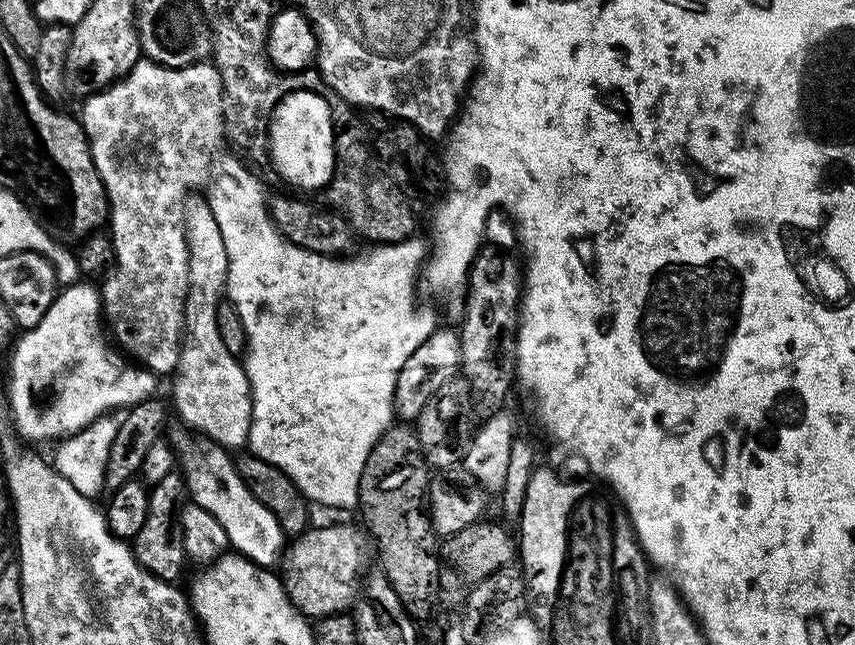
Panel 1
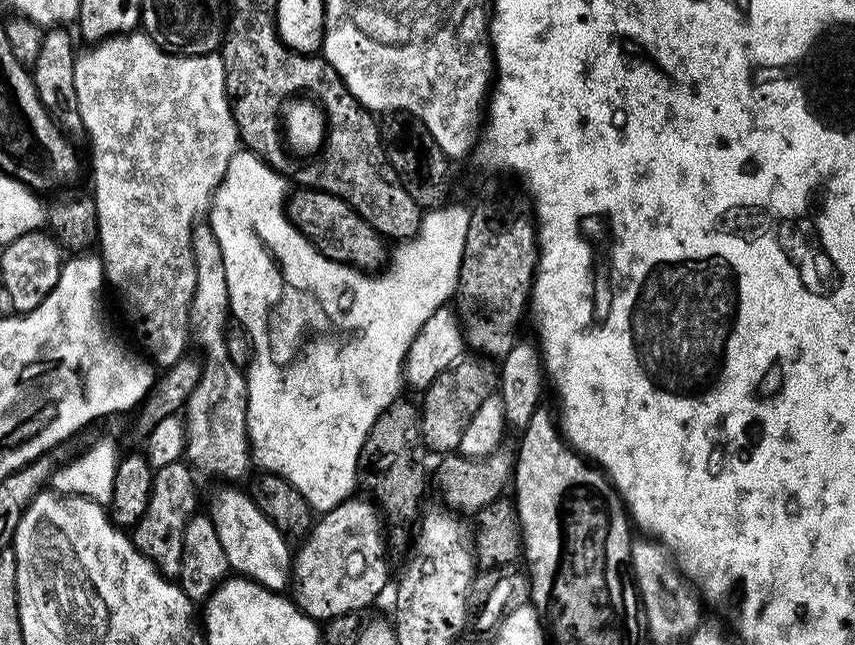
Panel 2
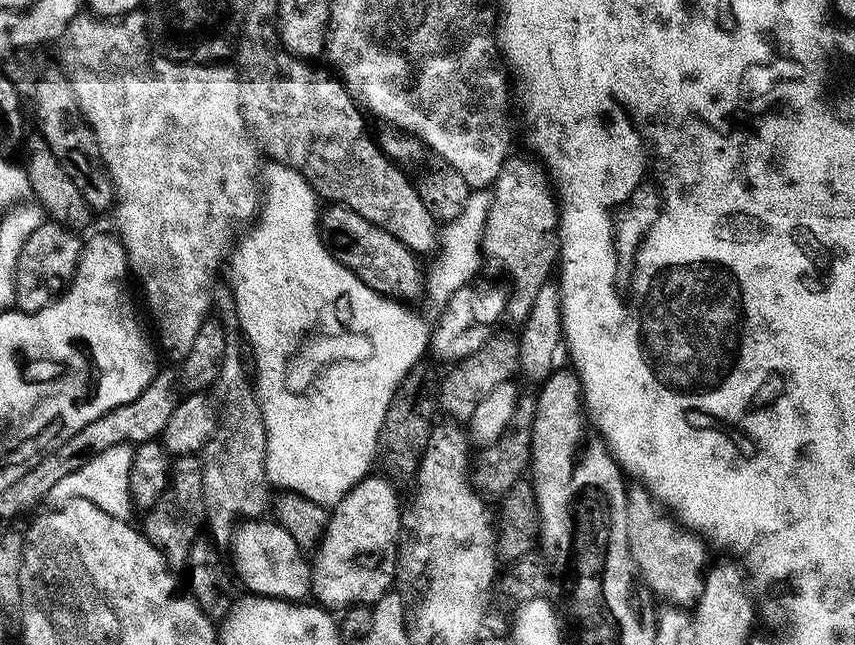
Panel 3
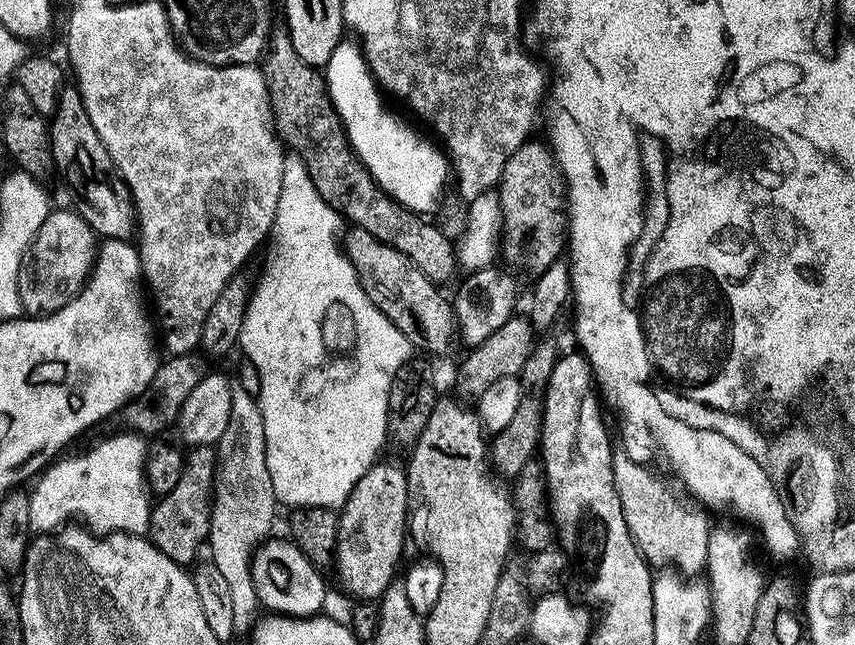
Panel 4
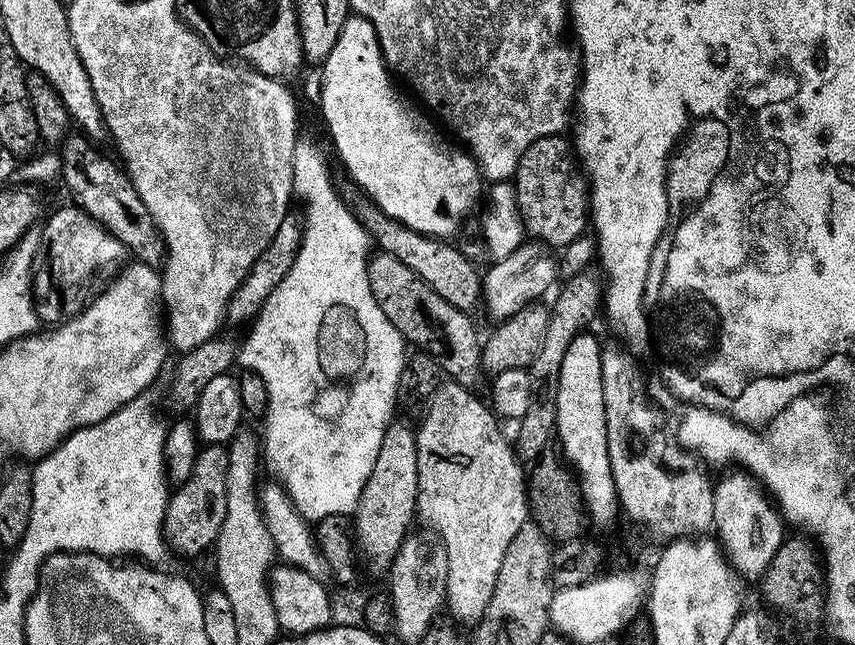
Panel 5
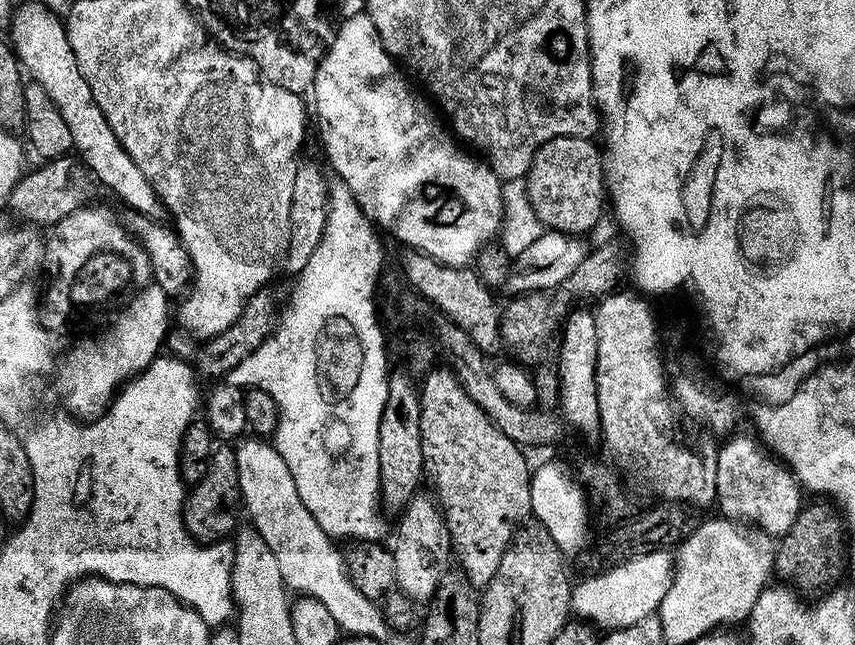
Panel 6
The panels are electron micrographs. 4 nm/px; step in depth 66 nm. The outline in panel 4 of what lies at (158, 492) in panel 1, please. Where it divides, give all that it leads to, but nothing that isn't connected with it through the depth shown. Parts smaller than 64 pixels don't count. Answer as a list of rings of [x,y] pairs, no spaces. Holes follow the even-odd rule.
[[[213,445],[192,448],[185,455],[182,478],[178,478],[174,490],[155,501],[152,515],[148,517],[147,539],[176,564],[191,565],[197,559],[195,556],[199,554],[200,548],[202,552],[208,539],[215,491],[216,448]]]

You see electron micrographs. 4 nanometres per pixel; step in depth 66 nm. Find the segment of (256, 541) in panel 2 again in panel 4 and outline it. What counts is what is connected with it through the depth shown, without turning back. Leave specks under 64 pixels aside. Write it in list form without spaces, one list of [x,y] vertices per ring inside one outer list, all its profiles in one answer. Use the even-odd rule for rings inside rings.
[[[269,538],[252,556],[254,590],[260,599],[260,607],[278,616],[303,618],[317,615],[324,604],[324,580],[320,576],[323,576],[321,569],[314,567],[300,547],[288,538]]]

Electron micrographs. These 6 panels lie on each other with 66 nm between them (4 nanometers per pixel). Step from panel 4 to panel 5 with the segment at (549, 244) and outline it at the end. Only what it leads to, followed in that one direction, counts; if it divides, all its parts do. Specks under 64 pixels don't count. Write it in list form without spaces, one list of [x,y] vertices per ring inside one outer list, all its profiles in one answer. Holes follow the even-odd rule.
[[[563,135],[547,136],[536,139],[526,148],[525,154],[519,159],[516,175],[512,185],[516,192],[516,206],[520,211],[520,221],[524,224],[524,231],[533,241],[541,245],[572,244],[587,229],[590,224],[590,194],[587,181],[583,173],[572,166],[574,158],[571,143],[564,140]]]

